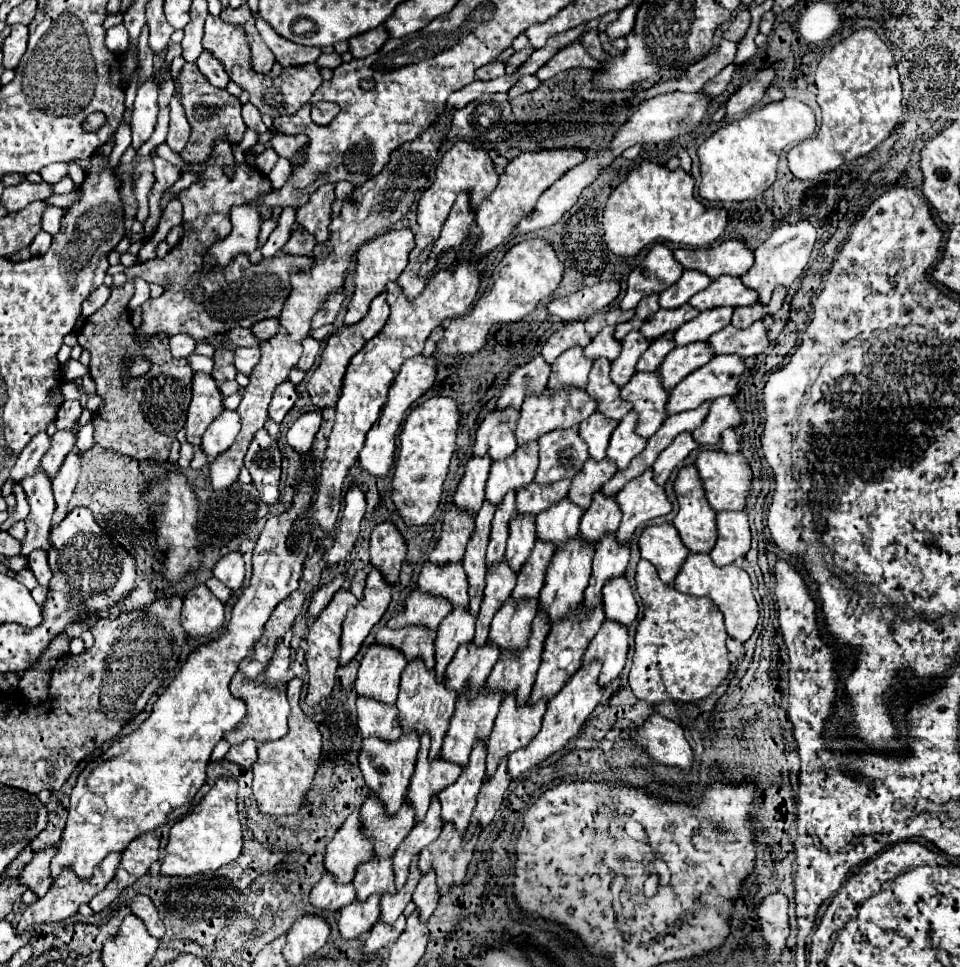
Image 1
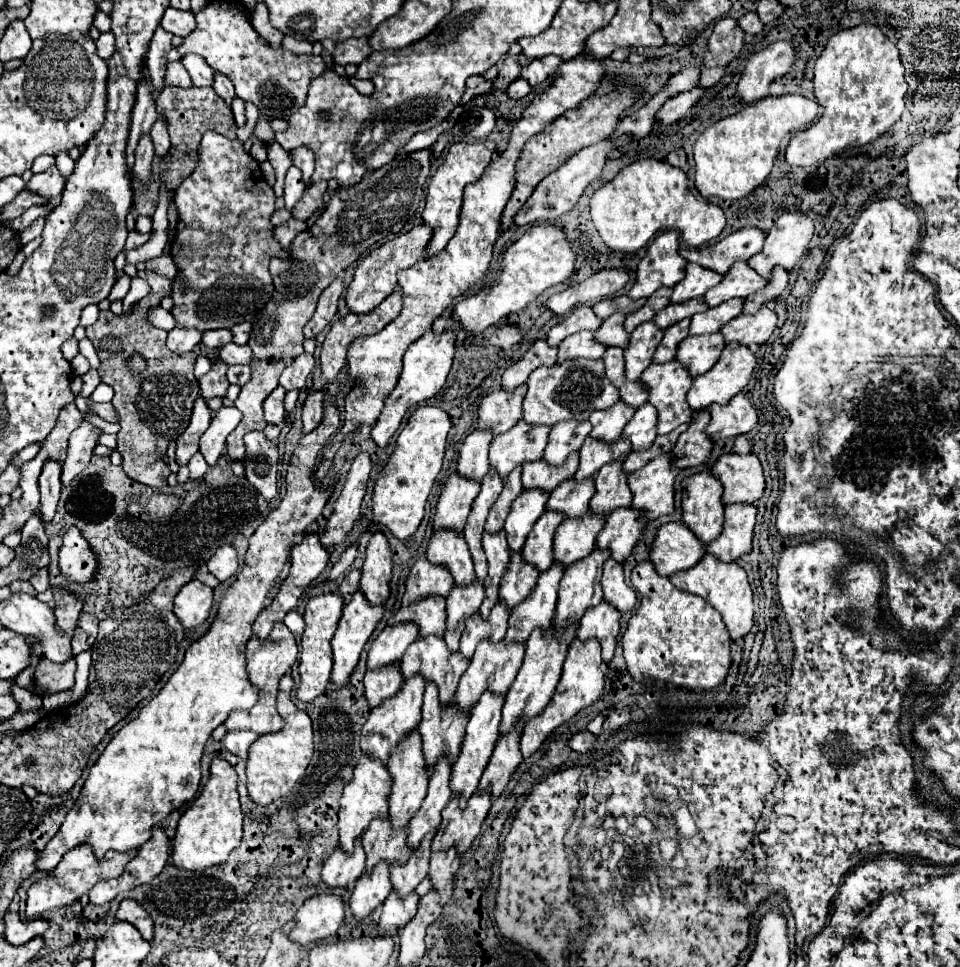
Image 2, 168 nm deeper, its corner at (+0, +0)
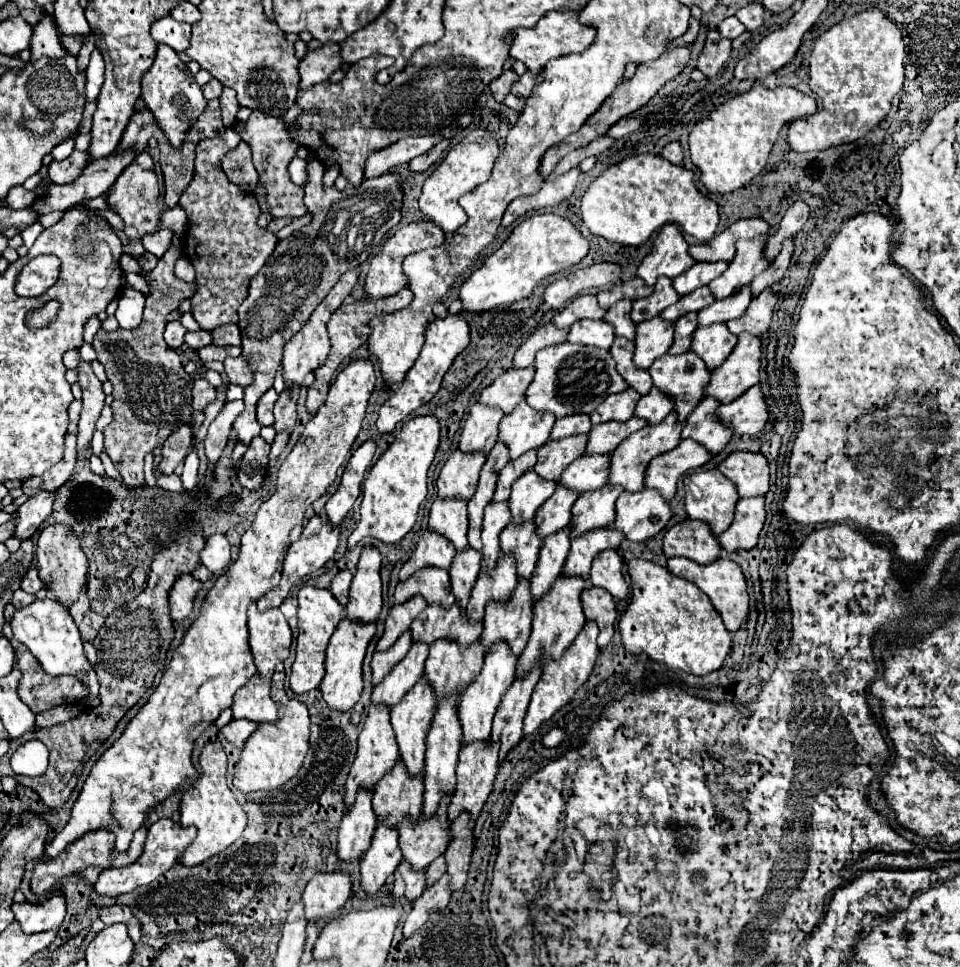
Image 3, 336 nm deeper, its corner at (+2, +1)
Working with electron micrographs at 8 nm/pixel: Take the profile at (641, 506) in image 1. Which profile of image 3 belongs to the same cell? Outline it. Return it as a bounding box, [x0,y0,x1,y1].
[644,439,712,501]

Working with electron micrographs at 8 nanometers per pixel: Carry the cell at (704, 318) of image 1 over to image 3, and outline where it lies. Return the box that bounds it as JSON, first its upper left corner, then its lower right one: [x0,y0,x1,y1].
[698,285,752,325]

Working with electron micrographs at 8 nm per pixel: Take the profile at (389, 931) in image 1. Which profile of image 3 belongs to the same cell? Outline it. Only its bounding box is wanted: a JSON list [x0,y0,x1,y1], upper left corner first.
[394,859,426,901]

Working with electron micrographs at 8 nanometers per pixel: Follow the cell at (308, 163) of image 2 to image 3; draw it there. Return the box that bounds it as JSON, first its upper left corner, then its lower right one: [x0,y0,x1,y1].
[234,161,402,443]

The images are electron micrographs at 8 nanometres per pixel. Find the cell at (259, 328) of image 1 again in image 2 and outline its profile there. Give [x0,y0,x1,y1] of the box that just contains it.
[232,322,252,344]

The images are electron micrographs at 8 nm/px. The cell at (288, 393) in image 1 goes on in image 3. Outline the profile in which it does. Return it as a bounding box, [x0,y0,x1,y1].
[256,389,278,425]

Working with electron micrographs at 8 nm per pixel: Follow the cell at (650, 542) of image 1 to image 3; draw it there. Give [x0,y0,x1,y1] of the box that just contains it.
[664,519,722,563]

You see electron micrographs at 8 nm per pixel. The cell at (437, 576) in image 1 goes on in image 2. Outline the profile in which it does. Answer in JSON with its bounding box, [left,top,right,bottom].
[426,532,476,586]

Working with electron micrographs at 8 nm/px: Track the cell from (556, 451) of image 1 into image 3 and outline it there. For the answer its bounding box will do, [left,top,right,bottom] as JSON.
[550,413,592,439]

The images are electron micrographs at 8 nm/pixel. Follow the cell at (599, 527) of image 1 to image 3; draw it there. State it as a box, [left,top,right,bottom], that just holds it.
[610,411,684,491]

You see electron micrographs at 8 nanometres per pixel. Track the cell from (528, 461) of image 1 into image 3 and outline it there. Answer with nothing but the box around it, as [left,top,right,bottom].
[500,399,556,459]

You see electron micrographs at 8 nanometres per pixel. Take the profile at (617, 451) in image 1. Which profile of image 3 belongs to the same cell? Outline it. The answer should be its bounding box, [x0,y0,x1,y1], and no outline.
[636,387,674,425]

